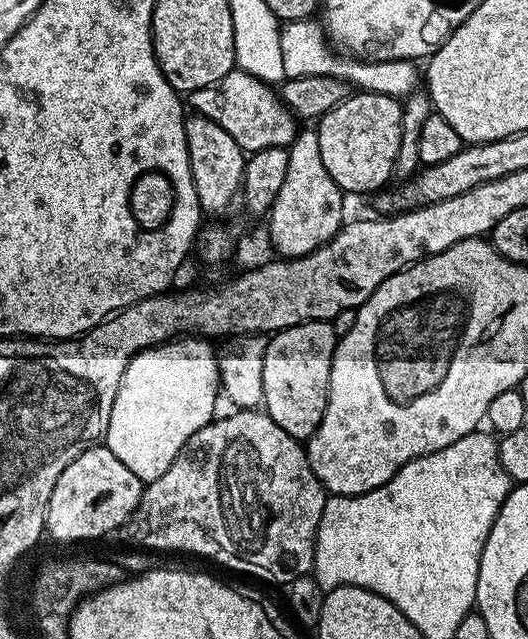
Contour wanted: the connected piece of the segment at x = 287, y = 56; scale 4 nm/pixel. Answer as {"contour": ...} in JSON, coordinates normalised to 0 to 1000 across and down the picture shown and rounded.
{"contour":[[[595,30],[536,34],[530,39],[530,80],[536,85],[542,124],[572,119],[629,119],[653,124],[665,135],[688,139],[703,147],[767,153],[786,144],[788,127],[794,128],[784,108],[786,100],[775,94],[758,97],[697,99],[691,94],[646,86],[625,72],[616,55],[616,44]]]}

